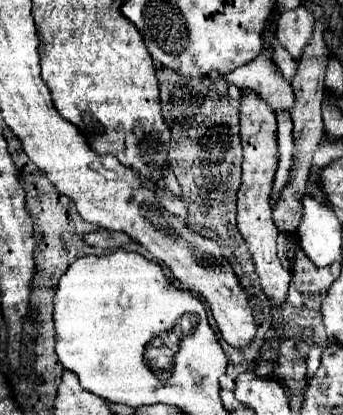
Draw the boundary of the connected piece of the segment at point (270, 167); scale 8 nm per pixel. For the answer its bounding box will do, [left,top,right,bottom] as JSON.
[237,91,291,305]

